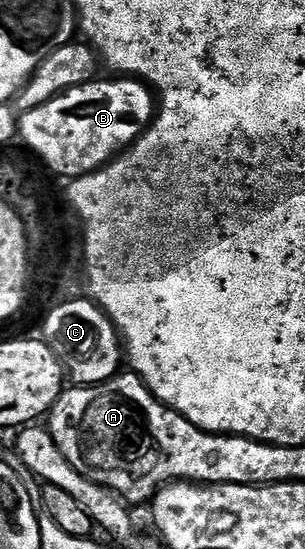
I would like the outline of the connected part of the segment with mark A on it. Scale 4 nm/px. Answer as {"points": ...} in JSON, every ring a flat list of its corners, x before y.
{"points":[[121,372,97,386,72,386,65,389,47,415,46,429,62,456,66,456,74,469,82,472,82,476,121,495,128,504,147,503,160,487,170,482,195,482,210,486,219,482,270,486,274,481,272,443,255,442,252,438,239,438,236,434,208,434,199,430,178,411,159,402,135,372]]}

